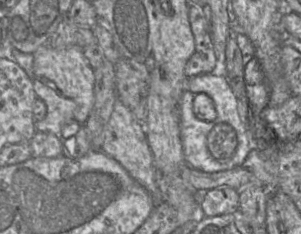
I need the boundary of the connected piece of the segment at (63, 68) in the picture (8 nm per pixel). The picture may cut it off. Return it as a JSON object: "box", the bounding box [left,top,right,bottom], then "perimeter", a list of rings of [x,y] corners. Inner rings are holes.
{"box":[33,45,94,140],"perimeter":[[[44,45],[33,53],[33,88],[37,98],[41,99],[47,107],[47,114],[41,121],[35,122],[37,131],[51,133],[60,140],[64,126],[70,122],[86,123],[94,105],[94,70],[84,55],[83,48],[72,46],[65,49],[55,49]]]}

